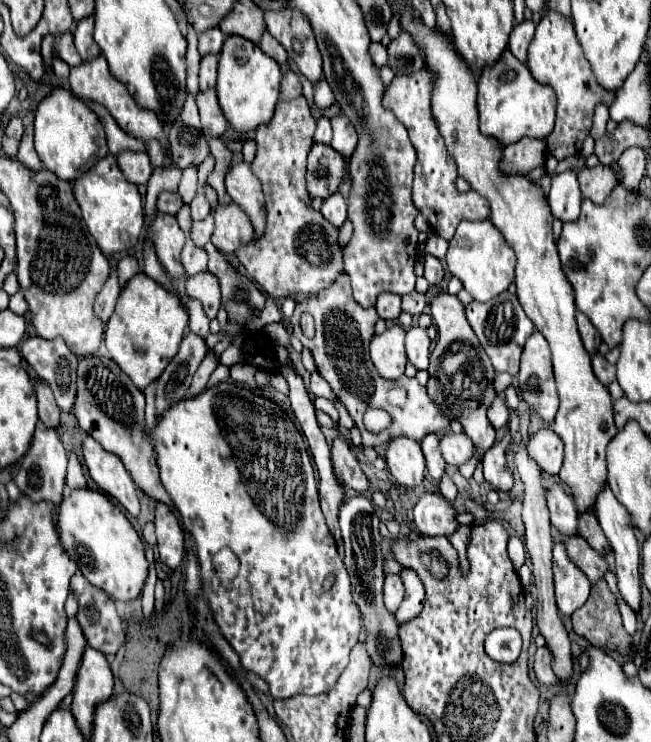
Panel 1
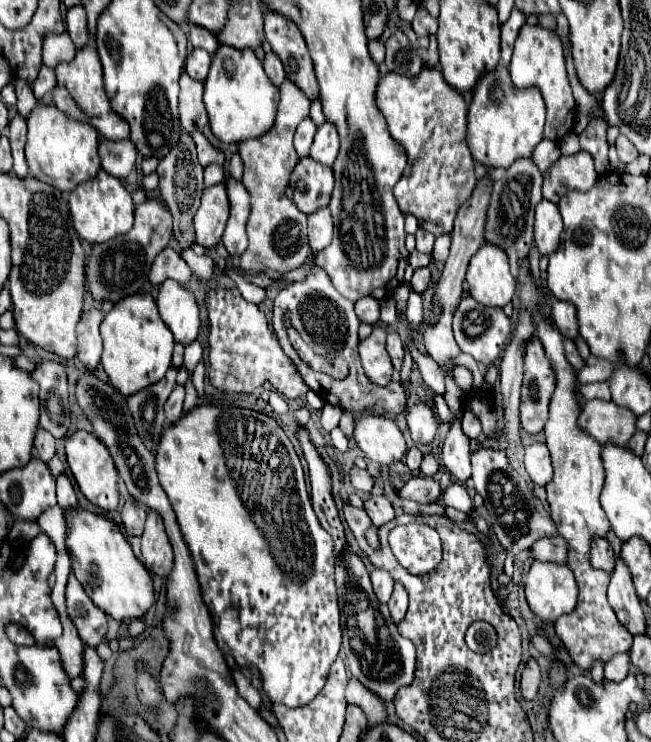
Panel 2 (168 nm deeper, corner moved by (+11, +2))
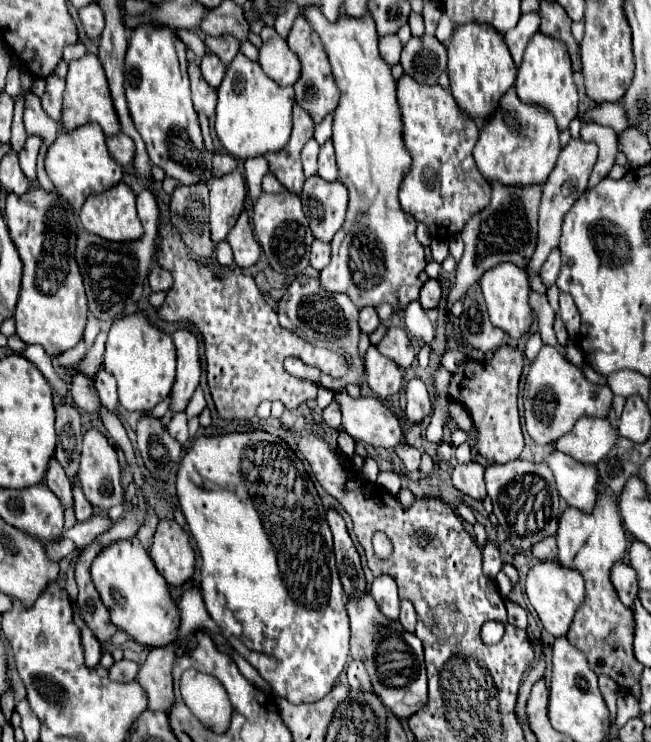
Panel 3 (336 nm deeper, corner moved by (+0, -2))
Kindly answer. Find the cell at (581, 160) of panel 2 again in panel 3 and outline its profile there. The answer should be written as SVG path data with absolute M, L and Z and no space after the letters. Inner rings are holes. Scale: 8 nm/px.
M570 138L570 142L562 148L558 162L556 162L556 168L552 170L548 184L544 184L544 188L542 188L542 204L540 204L540 214L538 214L538 246L536 246L536 252L532 256L532 264L530 264L532 272L538 272L540 264L544 264L550 250L558 246L564 214L586 192L588 176L592 172L592 164L596 162L596 156L598 156L596 144L584 142L582 138Z

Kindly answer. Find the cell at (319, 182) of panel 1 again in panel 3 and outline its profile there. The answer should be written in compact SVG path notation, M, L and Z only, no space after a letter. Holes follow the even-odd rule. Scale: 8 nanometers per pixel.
M312 176L304 182L300 198L314 238L330 242L344 224L348 190L340 182L326 184L318 176Z

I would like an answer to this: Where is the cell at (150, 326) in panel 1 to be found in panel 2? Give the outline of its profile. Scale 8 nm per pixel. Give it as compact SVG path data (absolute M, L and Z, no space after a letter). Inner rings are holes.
M133 294L125 300L119 300L113 310L101 322L103 336L103 354L101 362L109 376L109 382L117 386L123 396L131 396L141 388L161 380L171 366L171 352L175 338L163 324L157 304L151 294Z

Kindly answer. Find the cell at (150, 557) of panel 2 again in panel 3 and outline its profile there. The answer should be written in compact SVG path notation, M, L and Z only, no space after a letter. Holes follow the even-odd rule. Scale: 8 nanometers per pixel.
M160 520L158 522L154 542L150 548L150 558L154 560L154 566L158 568L158 572L164 576L164 580L170 586L186 584L196 570L196 550L192 548L190 534L176 520Z

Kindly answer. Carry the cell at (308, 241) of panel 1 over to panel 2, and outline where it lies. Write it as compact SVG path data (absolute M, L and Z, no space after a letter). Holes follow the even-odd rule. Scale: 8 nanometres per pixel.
M291 80L279 88L281 100L277 108L277 118L273 126L259 138L249 138L239 144L239 154L243 158L243 184L251 194L251 218L247 224L249 248L239 256L241 268L245 272L291 272L297 270L311 254L307 238L307 216L297 210L293 200L287 198L287 182L291 170L297 164L297 152L293 148L293 132L297 124L309 116L311 102L303 92L299 92Z

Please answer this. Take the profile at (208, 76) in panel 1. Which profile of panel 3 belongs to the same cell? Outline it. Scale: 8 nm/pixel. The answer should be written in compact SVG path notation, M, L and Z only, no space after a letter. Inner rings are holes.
M206 52L206 56L200 62L200 68L202 68L202 76L206 78L206 82L212 88L218 88L226 72L226 66L220 62L220 58L214 52Z

